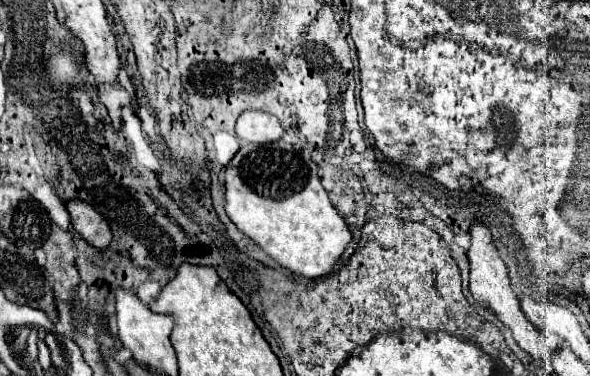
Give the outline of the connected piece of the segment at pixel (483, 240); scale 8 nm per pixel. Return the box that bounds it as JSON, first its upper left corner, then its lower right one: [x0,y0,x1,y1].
[467,220,551,360]

